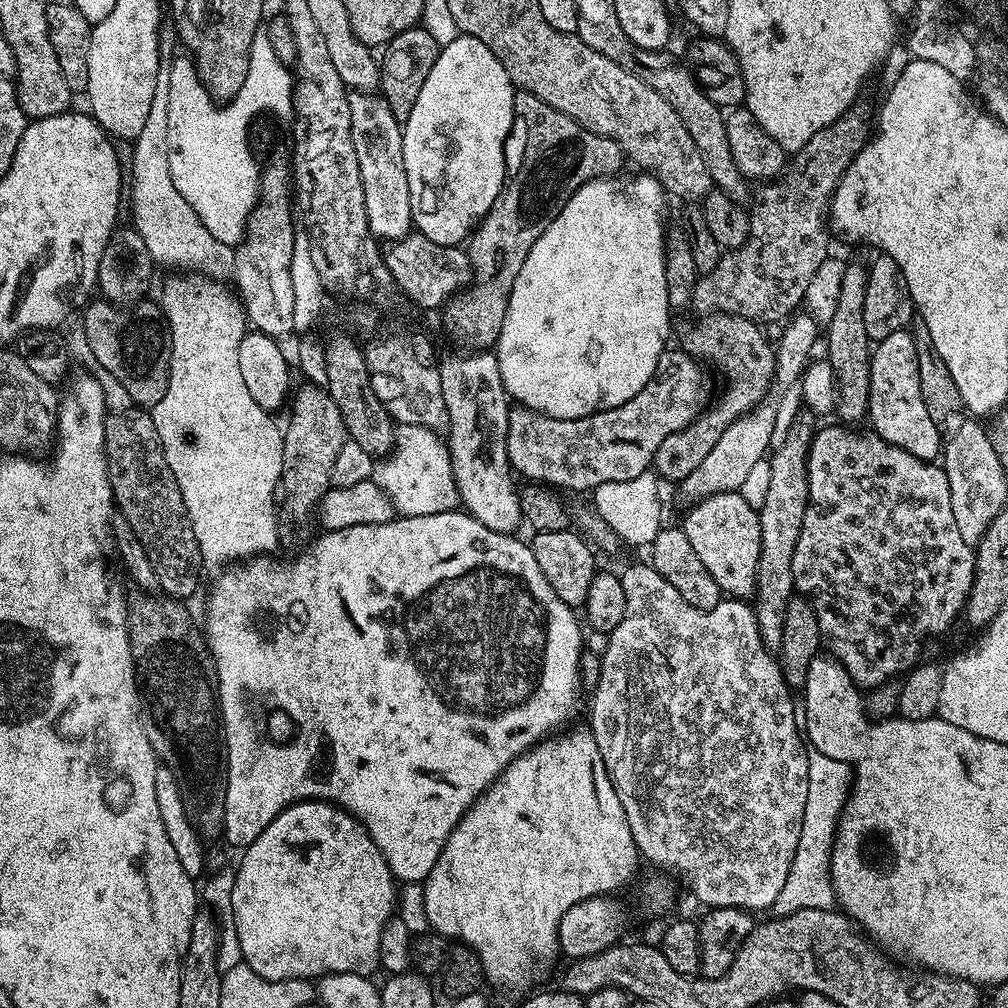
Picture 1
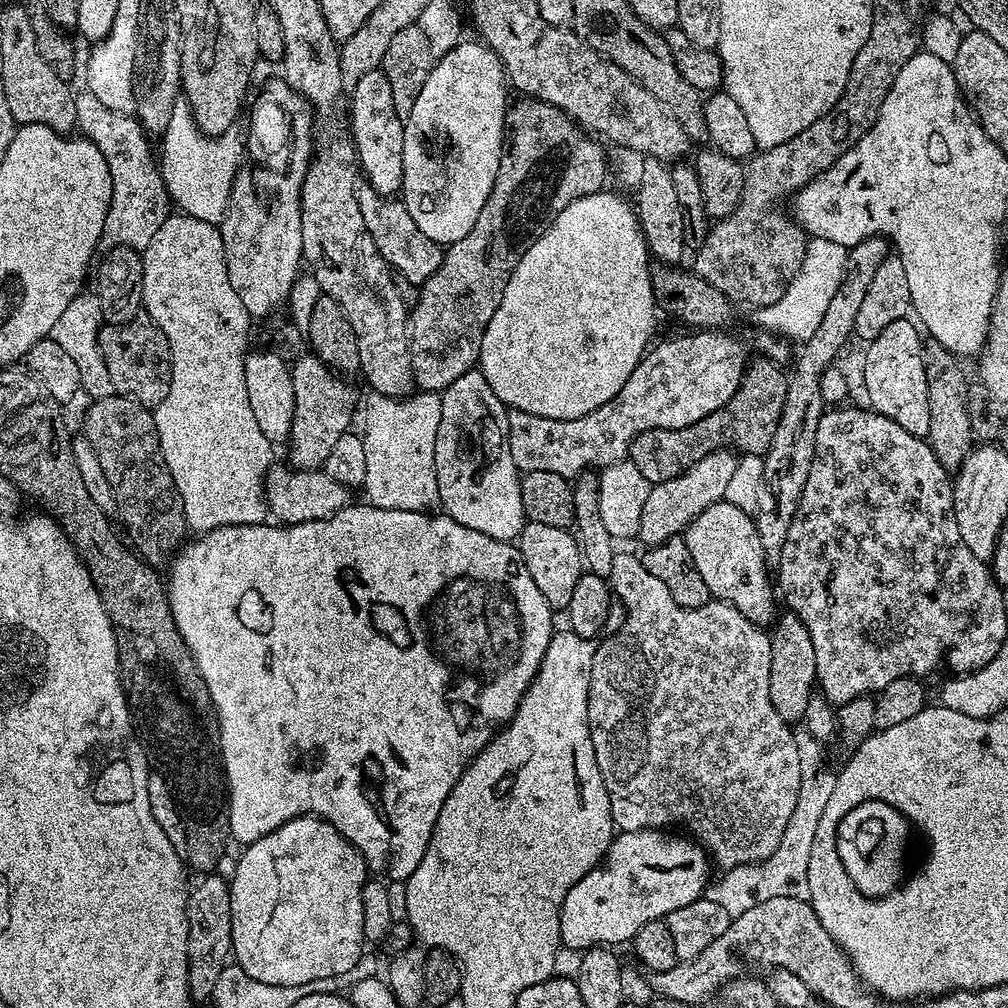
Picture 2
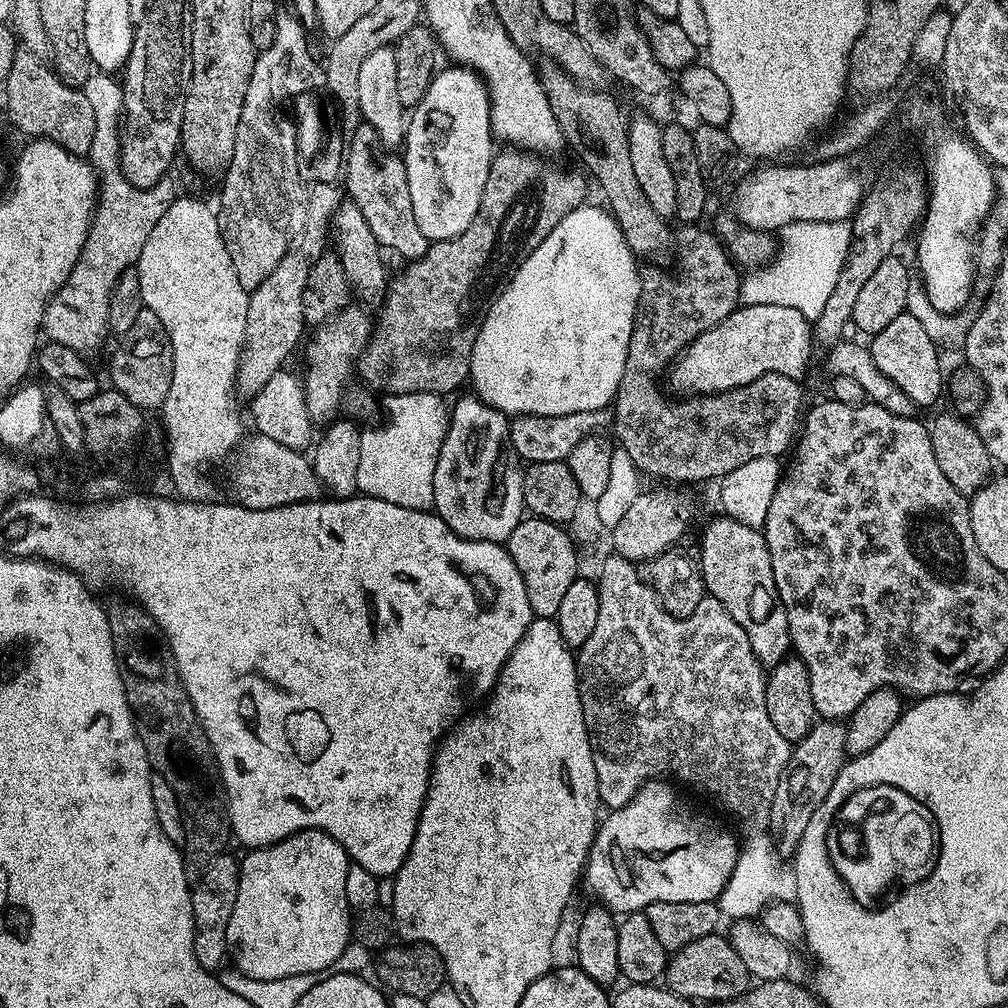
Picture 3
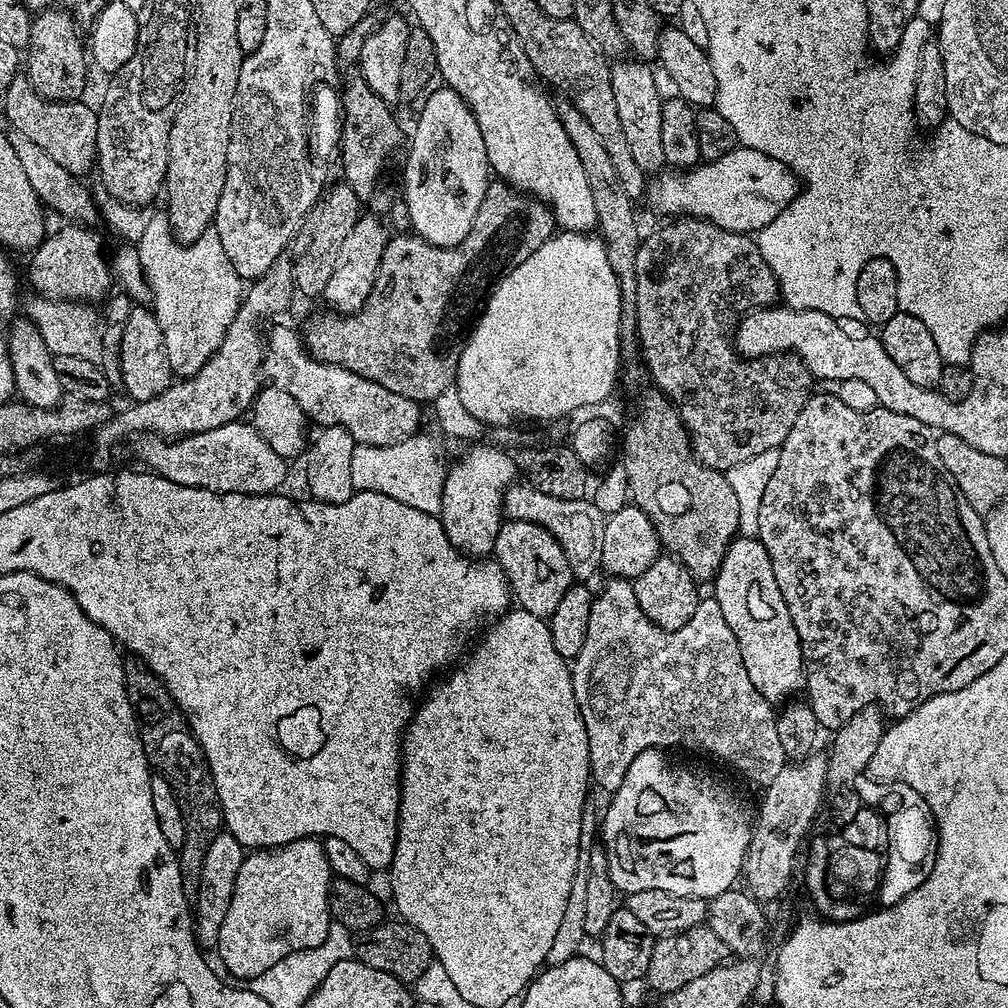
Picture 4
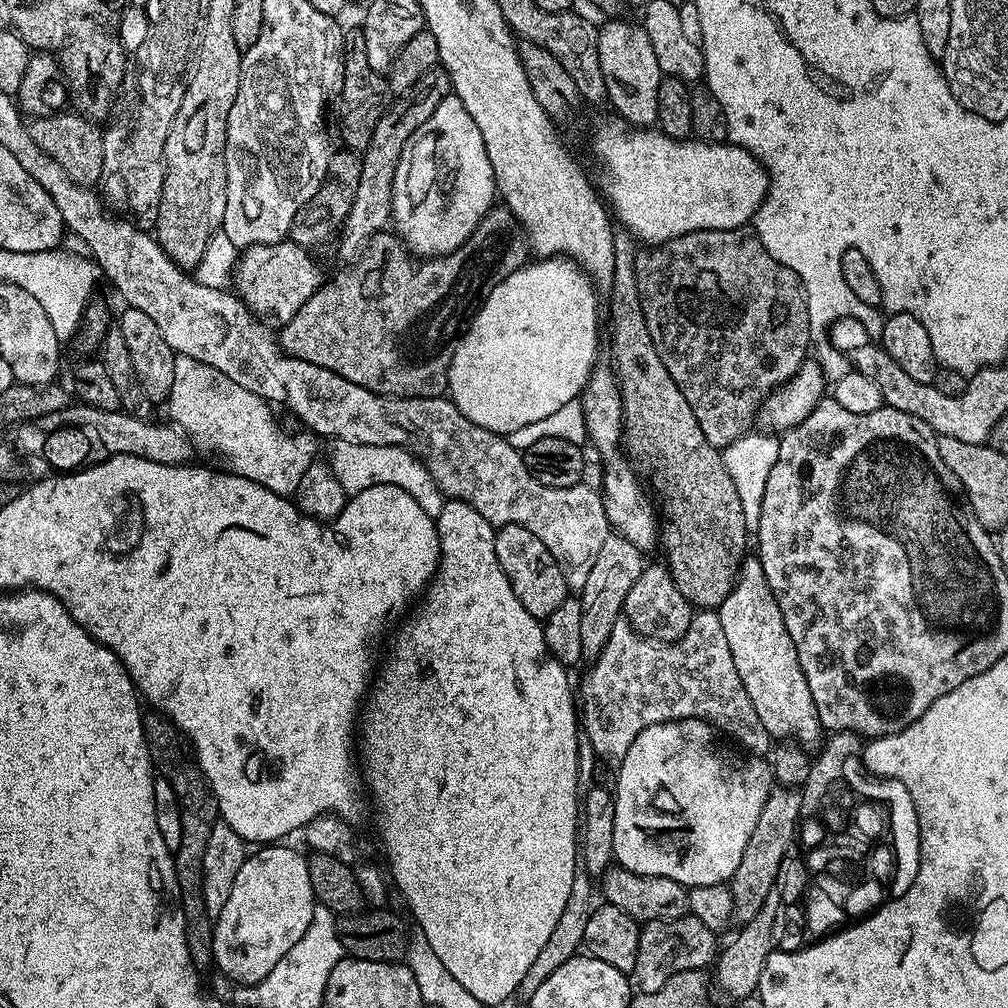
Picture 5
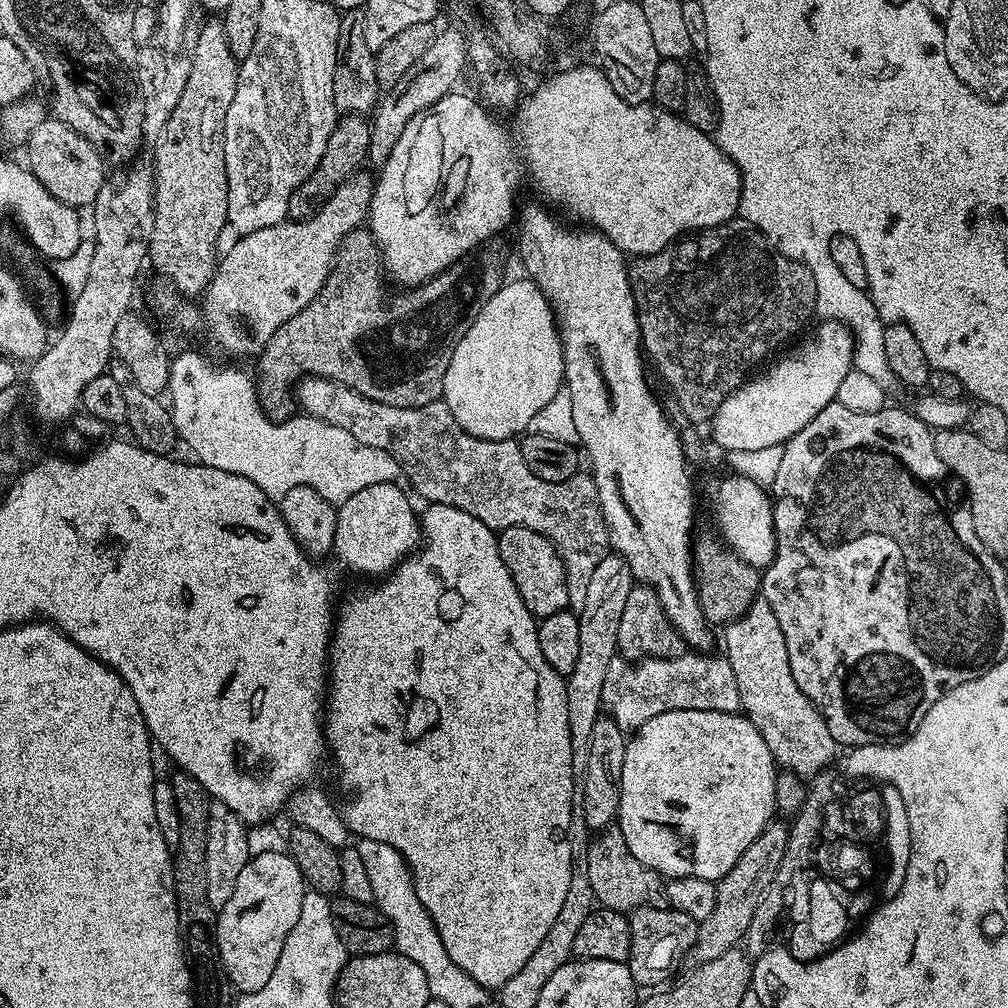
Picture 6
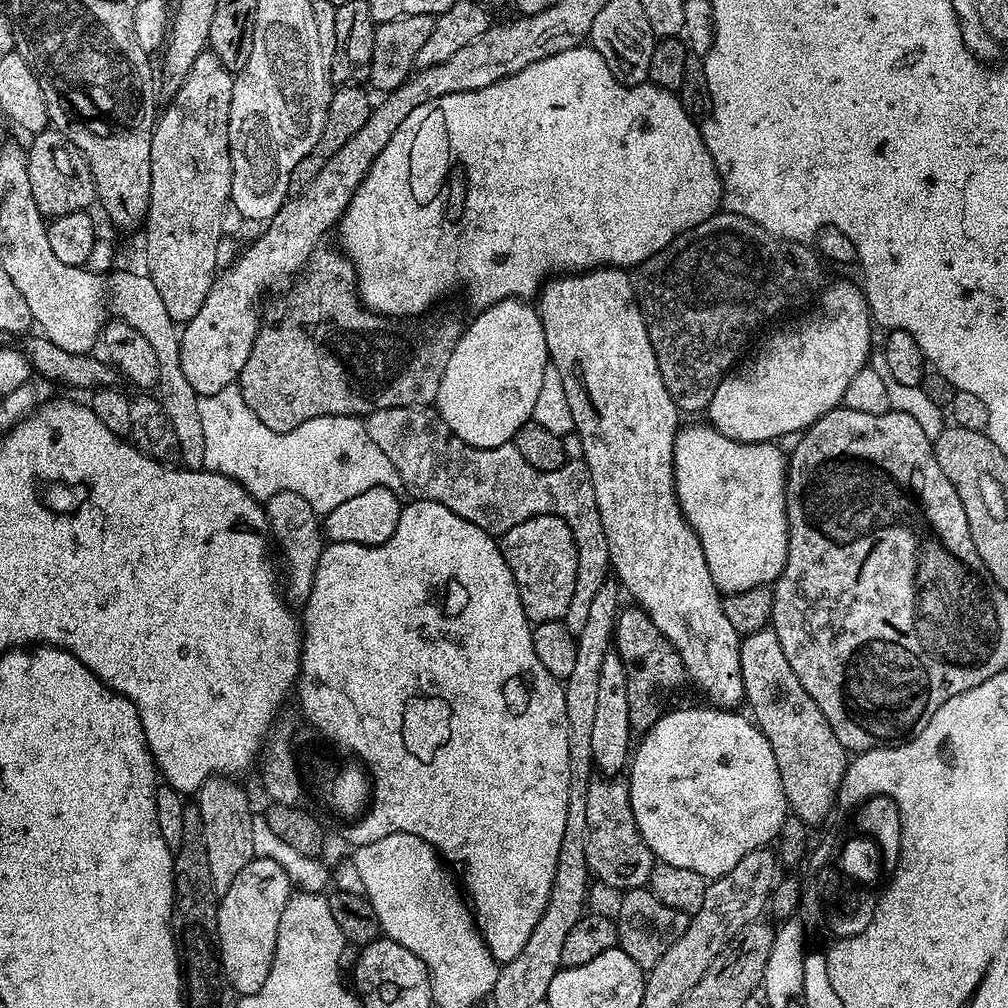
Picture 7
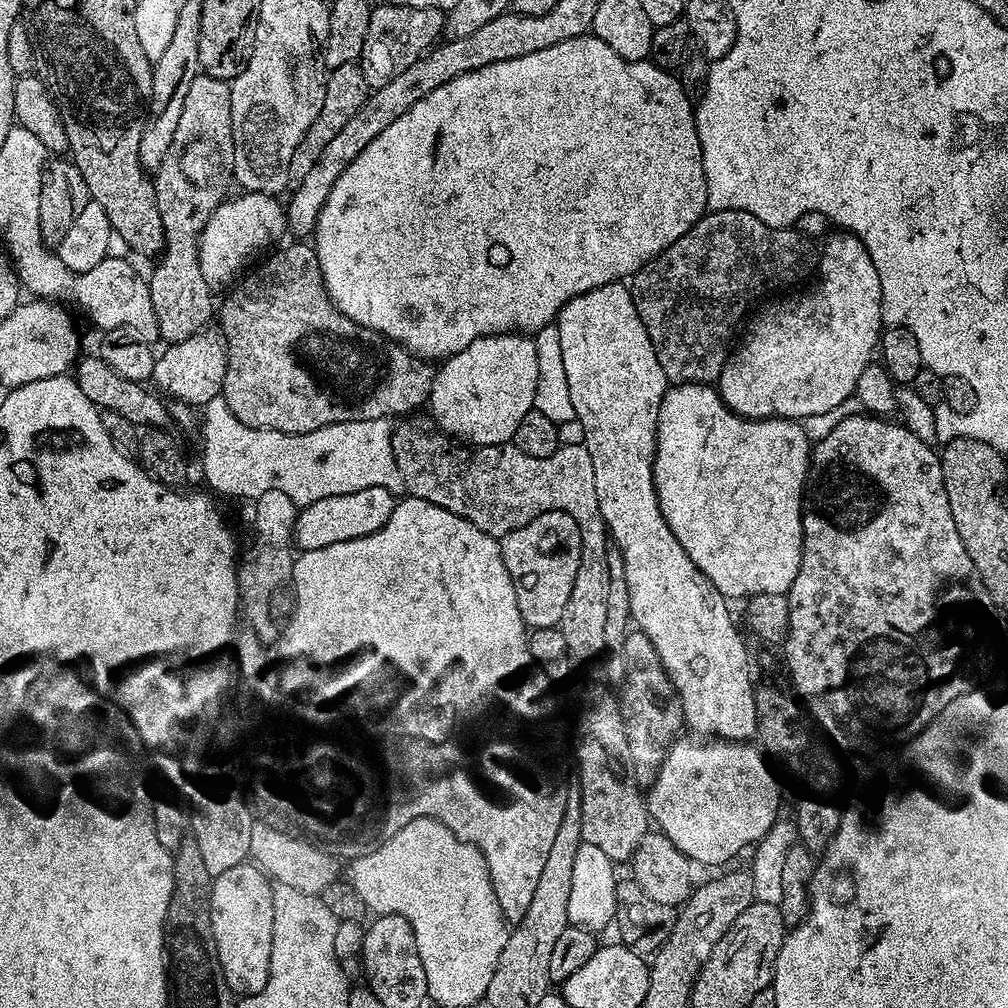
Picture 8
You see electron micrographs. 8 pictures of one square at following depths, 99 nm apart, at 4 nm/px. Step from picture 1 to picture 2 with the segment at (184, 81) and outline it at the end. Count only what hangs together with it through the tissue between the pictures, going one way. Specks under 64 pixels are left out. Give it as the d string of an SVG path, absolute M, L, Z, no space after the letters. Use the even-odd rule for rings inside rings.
M177 100L174 114L170 114L170 126L162 134L164 145L158 153L158 167L171 203L176 204L185 216L202 218L216 224L224 219L228 208L232 183L239 170L239 142L232 134L207 136L198 127L188 101Z

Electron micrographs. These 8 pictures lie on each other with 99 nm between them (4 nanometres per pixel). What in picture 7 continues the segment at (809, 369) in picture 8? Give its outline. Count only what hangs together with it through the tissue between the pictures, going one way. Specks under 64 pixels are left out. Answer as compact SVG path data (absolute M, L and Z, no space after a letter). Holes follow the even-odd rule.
M836 280L827 288L819 293L820 304L811 305L812 312L770 333L748 361L718 382L706 416L726 438L747 444L776 442L784 434L803 433L815 420L841 407L850 378L865 368L874 351L874 321L859 283Z

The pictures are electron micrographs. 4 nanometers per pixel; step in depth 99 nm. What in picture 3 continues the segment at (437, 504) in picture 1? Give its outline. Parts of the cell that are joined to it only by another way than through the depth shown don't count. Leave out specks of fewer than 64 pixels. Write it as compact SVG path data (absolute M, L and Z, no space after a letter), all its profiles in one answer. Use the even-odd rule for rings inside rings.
M433 393L389 395L382 408L388 411L388 421L377 428L364 428L360 433L358 450L358 489L365 496L373 496L382 502L394 502L419 512L431 509L432 466L434 463L434 440L432 444Z

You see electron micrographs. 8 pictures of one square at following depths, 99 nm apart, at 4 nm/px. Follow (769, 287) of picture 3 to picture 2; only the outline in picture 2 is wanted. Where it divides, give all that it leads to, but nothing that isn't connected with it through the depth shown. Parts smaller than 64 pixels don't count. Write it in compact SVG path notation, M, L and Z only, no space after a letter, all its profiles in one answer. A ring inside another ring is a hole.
M818 240L818 246L814 248L814 252L804 251L800 271L788 283L787 293L782 299L777 304L765 304L755 309L757 322L762 327L768 328L764 330L773 330L786 338L793 336L796 342L809 340L814 334L814 330L818 330L818 326L822 323L822 317L826 314L824 292L832 296L844 281L844 274L848 266L848 253L849 249L843 248L838 242ZM792 308L802 308L811 312L800 312L797 314L796 320L788 320L788 316L784 312L788 312Z

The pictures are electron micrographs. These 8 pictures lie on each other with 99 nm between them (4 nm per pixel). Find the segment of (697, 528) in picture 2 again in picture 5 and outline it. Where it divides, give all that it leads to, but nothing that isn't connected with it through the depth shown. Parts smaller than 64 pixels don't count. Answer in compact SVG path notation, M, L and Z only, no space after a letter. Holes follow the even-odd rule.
M746 558L741 562L736 585L730 590L730 594L726 594L718 611L722 630L726 634L726 643L734 654L734 667L738 669L738 678L742 678L742 686L746 686L746 694L750 694L754 714L758 714L758 720L762 722L762 726L766 726L769 737L795 738L804 746L809 746L808 744L814 743L816 739L819 741L822 725L818 710L814 706L810 686L806 686L806 674L802 674L798 650L794 650L794 642L790 642L790 630L786 630L786 622L782 622L782 610L778 610L778 602L770 590L770 582L766 582L766 574L758 558Z

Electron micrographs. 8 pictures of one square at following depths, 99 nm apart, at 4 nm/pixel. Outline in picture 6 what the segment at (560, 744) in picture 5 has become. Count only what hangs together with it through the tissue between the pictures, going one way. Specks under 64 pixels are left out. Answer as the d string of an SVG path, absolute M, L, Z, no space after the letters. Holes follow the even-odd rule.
M428 504L425 512L419 517L420 530L422 533L422 543L417 551L411 556L405 556L404 561L396 565L387 576L377 579L373 588L364 588L361 592L356 592L344 605L339 605L338 615L334 620L334 631L332 633L332 643L330 645L330 687L326 692L326 744L330 749L330 756L336 759L336 764L340 767L340 788L344 791L344 804L342 802L342 813L345 826L353 837L360 840L373 840L379 844L389 844L404 856L404 861L408 864L408 871L412 873L412 885L418 894L418 900L428 911L429 918L434 922L438 934L442 938L444 949L456 965L468 974L476 977L478 983L486 989L498 990L522 966L526 966L526 961L530 959L530 954L542 946L542 938L550 934L554 922L562 910L562 902L566 902L566 890L570 890L570 878L574 871L572 862L572 841L570 833L572 830L572 747L570 746L570 722L566 714L566 680L556 673L542 658L542 650L538 646L538 623L537 617L526 610L522 598L518 594L518 586L514 586L514 578L510 578L510 570L502 562L502 554L498 550L498 536L493 529L488 528L474 514L466 514L466 510L458 510L454 506L445 504Z

